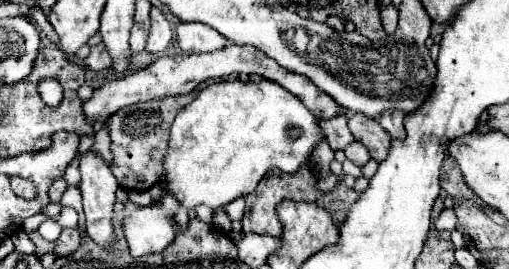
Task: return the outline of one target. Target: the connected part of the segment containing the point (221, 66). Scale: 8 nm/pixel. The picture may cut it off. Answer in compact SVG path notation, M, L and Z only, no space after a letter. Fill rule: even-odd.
M228 43L224 49L220 49L216 53L164 55L164 57L156 59L152 65L148 65L144 69L138 69L138 71L122 77L122 79L108 81L106 85L102 85L100 89L96 89L92 93L92 97L82 105L82 109L84 109L84 113L86 113L86 117L90 121L100 121L102 123L108 115L116 113L118 109L122 109L126 105L152 101L152 99L162 99L162 97L170 97L170 95L186 95L192 89L196 89L202 81L212 79L212 77L224 77L224 75L230 75L230 73L246 73L246 75L256 73L256 75L260 75L264 79L276 81L284 89L292 91L298 99L302 99L304 105L320 119L330 119L330 117L334 117L338 113L344 113L344 109L340 109L340 105L336 105L330 95L326 95L316 85L312 85L308 81L308 77L286 71L274 59L268 59L260 49L256 49L252 45L234 45L234 43Z

